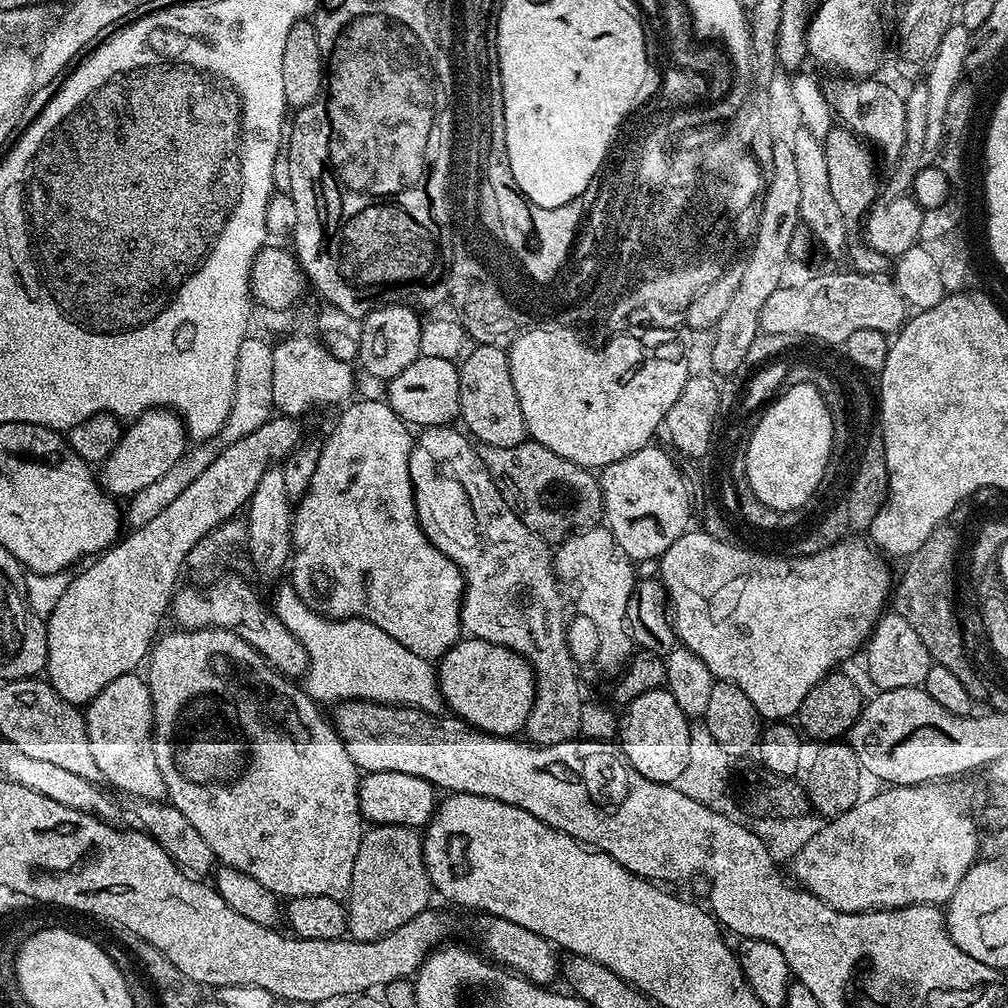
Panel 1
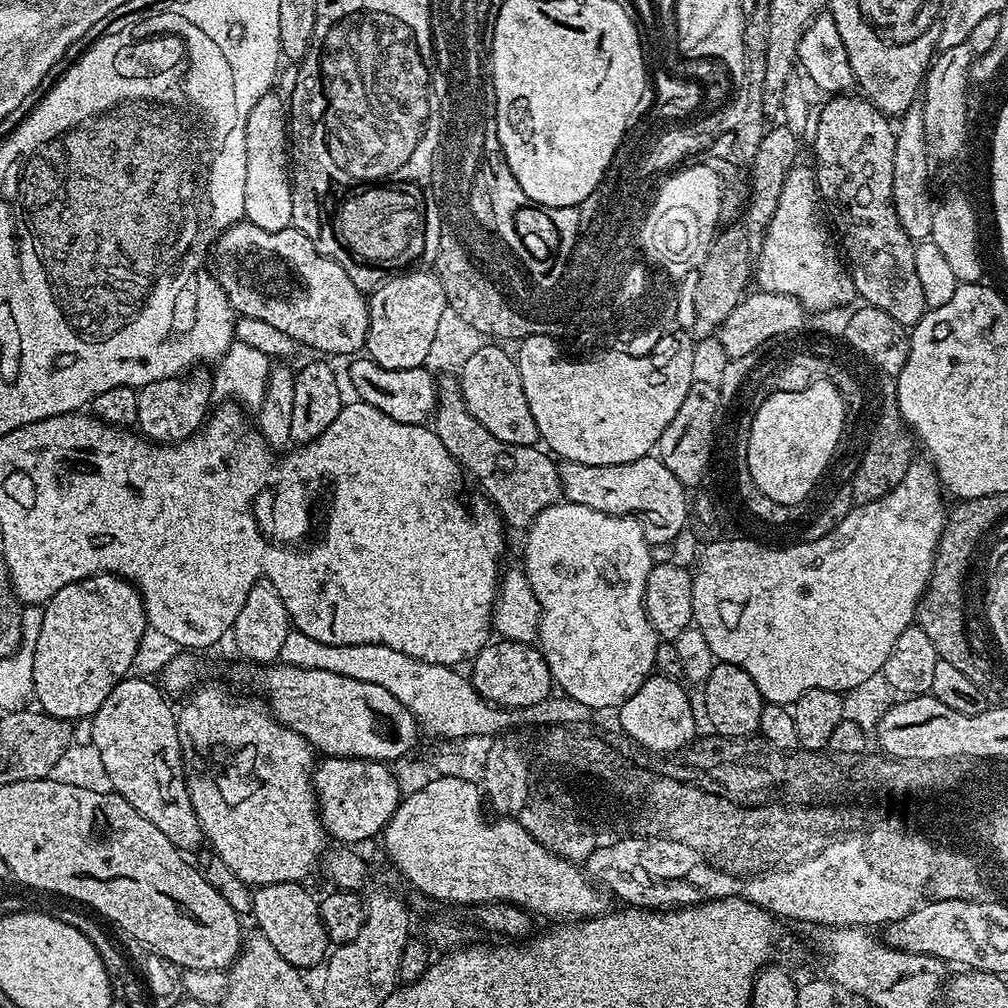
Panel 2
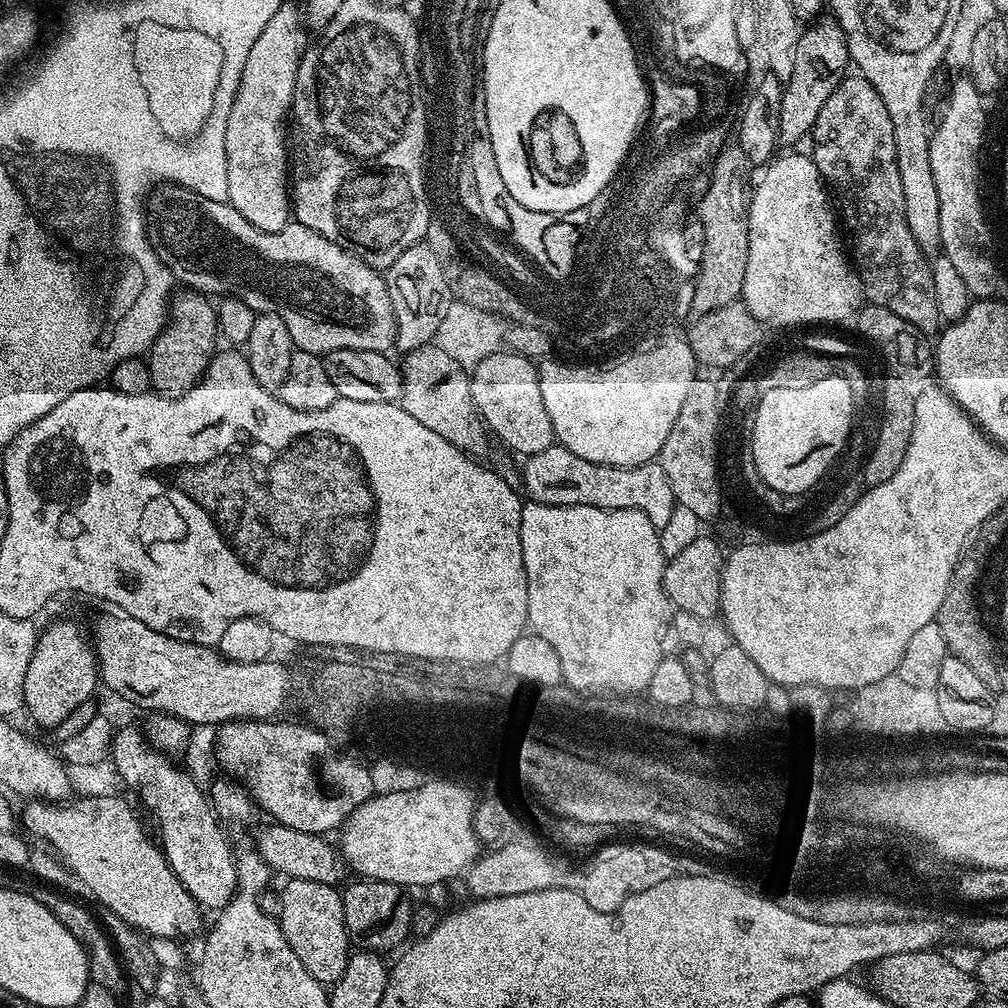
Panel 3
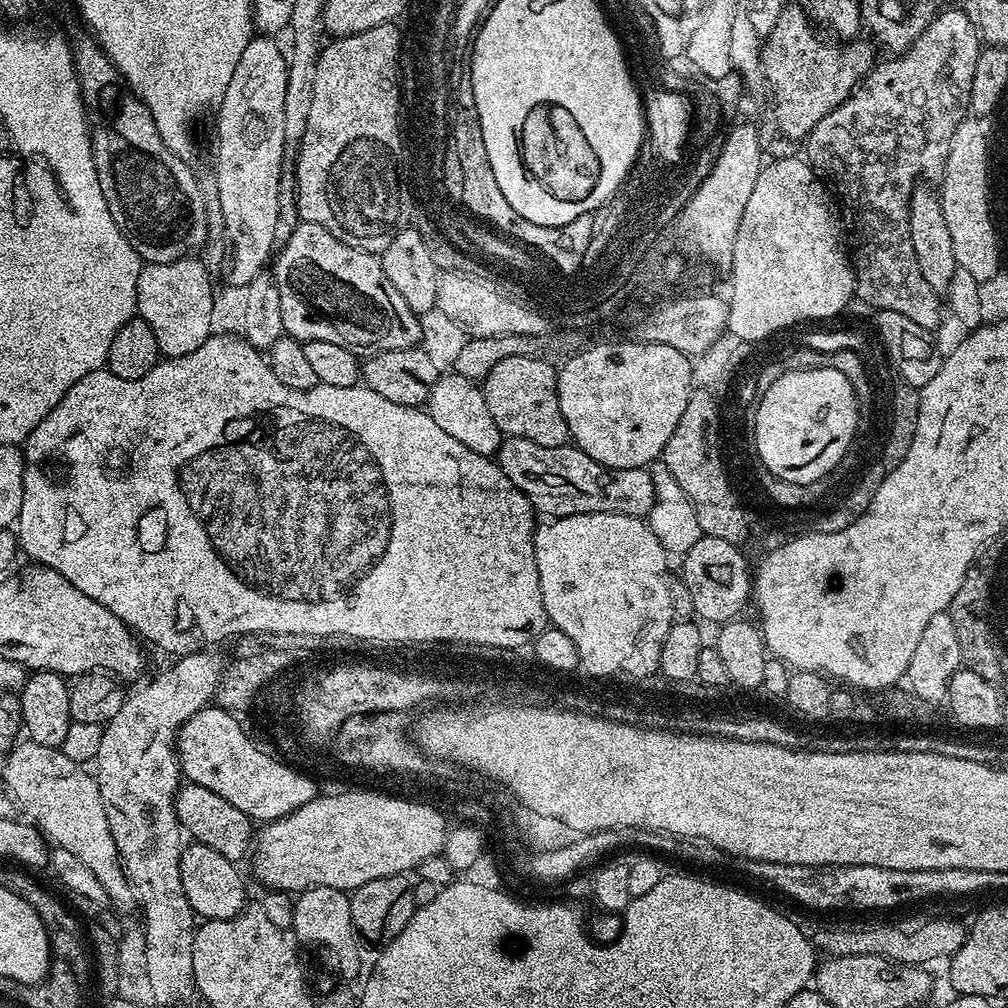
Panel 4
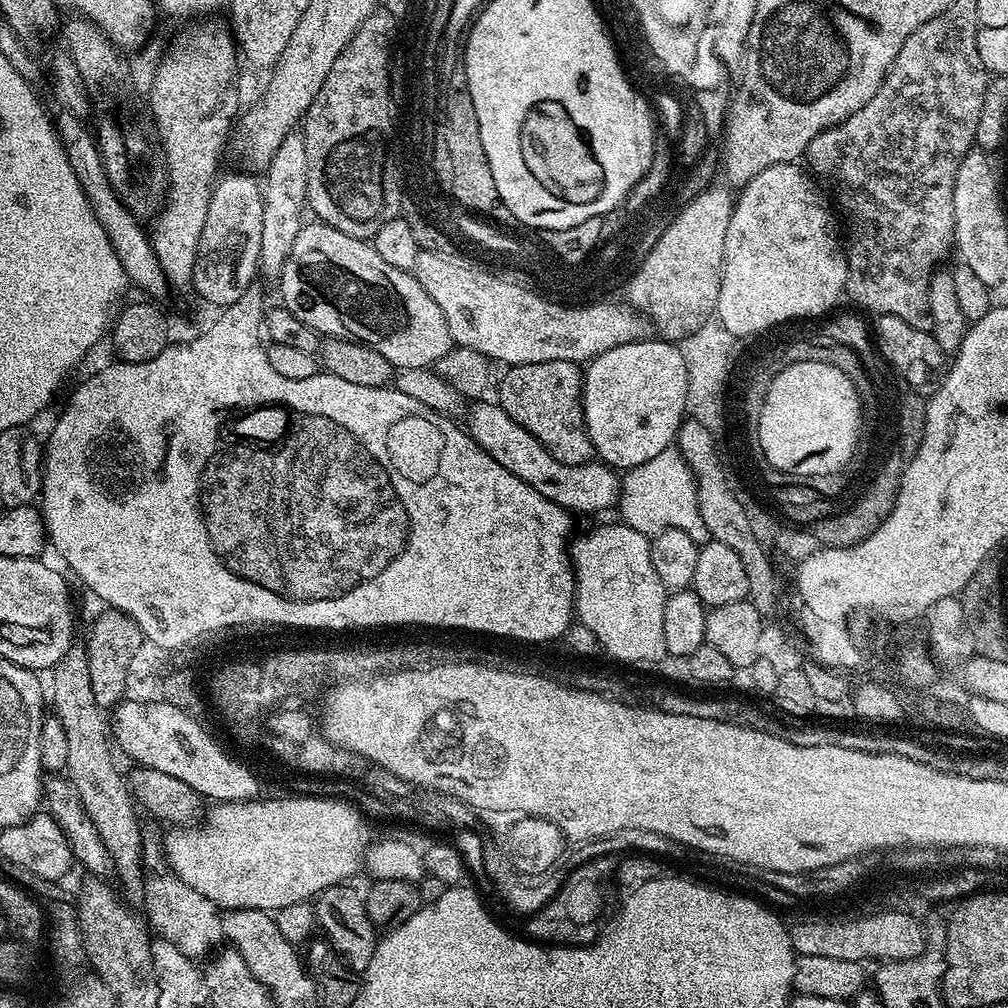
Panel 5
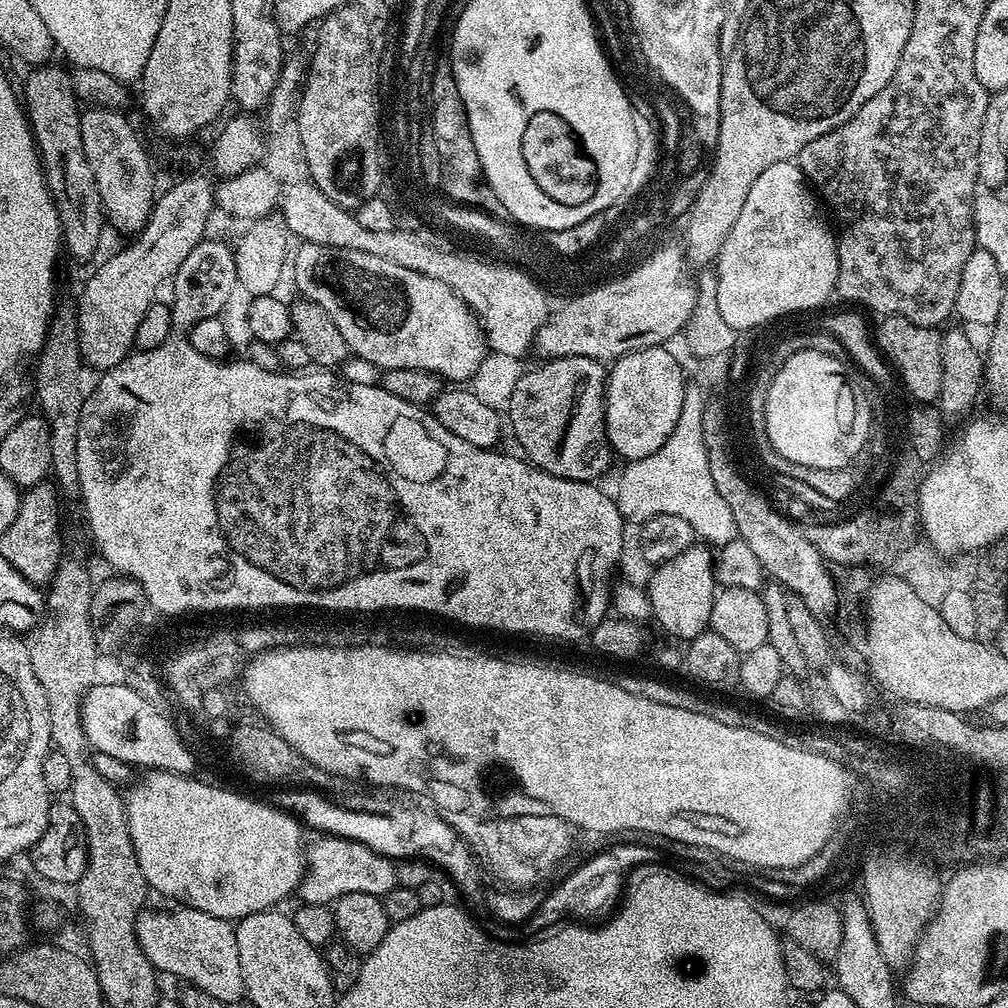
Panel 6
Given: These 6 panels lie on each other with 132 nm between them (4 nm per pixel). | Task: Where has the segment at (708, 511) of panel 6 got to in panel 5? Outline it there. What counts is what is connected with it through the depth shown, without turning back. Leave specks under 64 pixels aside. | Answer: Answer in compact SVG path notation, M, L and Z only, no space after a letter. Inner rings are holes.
M675 446L662 450L662 454L650 458L650 462L642 462L642 466L634 466L623 473L619 512L619 519L626 526L649 538L673 528L690 534L695 544L706 544L710 539L706 522L702 522L702 514L698 514L696 475L688 468L679 448Z

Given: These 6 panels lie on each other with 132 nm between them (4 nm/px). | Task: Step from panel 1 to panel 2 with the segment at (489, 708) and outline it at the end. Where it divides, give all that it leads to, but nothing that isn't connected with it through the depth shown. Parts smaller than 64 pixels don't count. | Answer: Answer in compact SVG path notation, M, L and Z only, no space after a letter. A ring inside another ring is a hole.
M503 638L493 639L471 661L470 679L476 693L493 706L520 708L533 706L553 695L554 685L544 653L539 647Z

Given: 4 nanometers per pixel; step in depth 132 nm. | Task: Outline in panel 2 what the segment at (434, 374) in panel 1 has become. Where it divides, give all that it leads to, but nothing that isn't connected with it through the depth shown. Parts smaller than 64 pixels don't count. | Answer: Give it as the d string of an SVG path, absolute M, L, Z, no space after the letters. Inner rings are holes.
M367 358L353 359L348 368L348 380L356 391L357 401L382 410L394 422L403 424L427 425L436 411L437 377L431 376L427 367L410 370L386 370L386 366L378 366L378 362Z

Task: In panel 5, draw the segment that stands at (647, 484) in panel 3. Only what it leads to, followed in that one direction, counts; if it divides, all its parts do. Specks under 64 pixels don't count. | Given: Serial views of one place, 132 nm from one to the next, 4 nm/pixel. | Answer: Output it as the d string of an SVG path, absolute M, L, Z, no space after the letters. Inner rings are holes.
M476 402L467 409L468 424L466 431L472 437L472 441L481 448L498 466L506 466L510 474L522 478L526 486L534 486L542 498L550 498L558 506L562 506L573 514L579 512L604 512L607 508L615 509L620 502L620 482L621 477L609 465L603 462L589 462L587 464L563 464L550 454L506 410L500 407L499 403L484 404ZM472 408L472 409L471 409ZM616 475L616 476L615 476Z

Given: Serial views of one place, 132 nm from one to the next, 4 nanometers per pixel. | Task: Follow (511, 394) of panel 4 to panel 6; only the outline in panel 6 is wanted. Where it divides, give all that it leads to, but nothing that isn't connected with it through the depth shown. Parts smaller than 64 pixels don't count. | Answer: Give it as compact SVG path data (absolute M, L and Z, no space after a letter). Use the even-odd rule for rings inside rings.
M584 356L554 357L538 364L540 365L537 368L529 367L520 377L506 411L507 423L508 420L512 423L512 432L520 443L519 451L528 463L550 473L551 476L567 480L599 481L598 478L607 470L608 463L614 460L604 421L605 365L601 361Z

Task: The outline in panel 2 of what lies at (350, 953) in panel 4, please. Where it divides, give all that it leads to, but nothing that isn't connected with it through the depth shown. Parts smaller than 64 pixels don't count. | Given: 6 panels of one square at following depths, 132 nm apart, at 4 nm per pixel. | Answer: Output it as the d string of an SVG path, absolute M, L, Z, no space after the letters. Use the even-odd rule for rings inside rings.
M295 880L259 885L252 893L250 915L252 920L256 919L262 939L270 942L270 946L274 946L274 950L278 950L278 954L282 954L282 958L297 970L323 965L330 952L326 926L322 926L320 900L312 897L304 887Z

